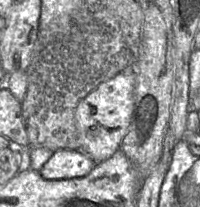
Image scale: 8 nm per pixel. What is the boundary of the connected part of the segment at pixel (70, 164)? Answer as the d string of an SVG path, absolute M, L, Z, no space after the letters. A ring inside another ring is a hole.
M62 149L54 151L39 173L45 179L72 179L86 176L96 164L81 150Z

